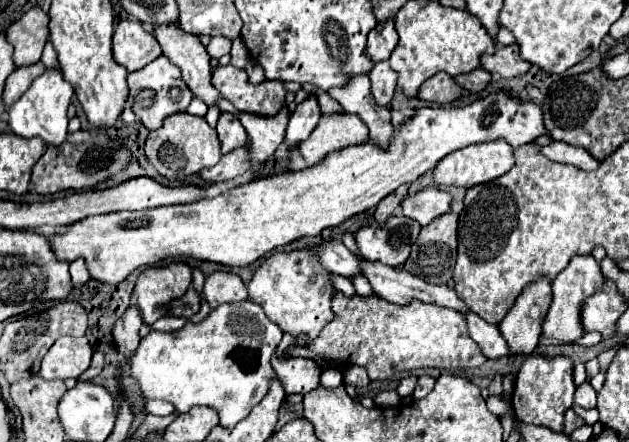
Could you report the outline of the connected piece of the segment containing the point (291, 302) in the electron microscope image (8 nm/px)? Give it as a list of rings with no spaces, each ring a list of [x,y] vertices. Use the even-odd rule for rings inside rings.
[[[308,250],[274,252],[252,272],[248,282],[248,298],[260,304],[266,316],[284,332],[290,332],[292,336],[306,334],[308,338],[316,338],[324,324],[332,318],[330,296],[334,288],[328,274],[330,272],[324,270]]]

